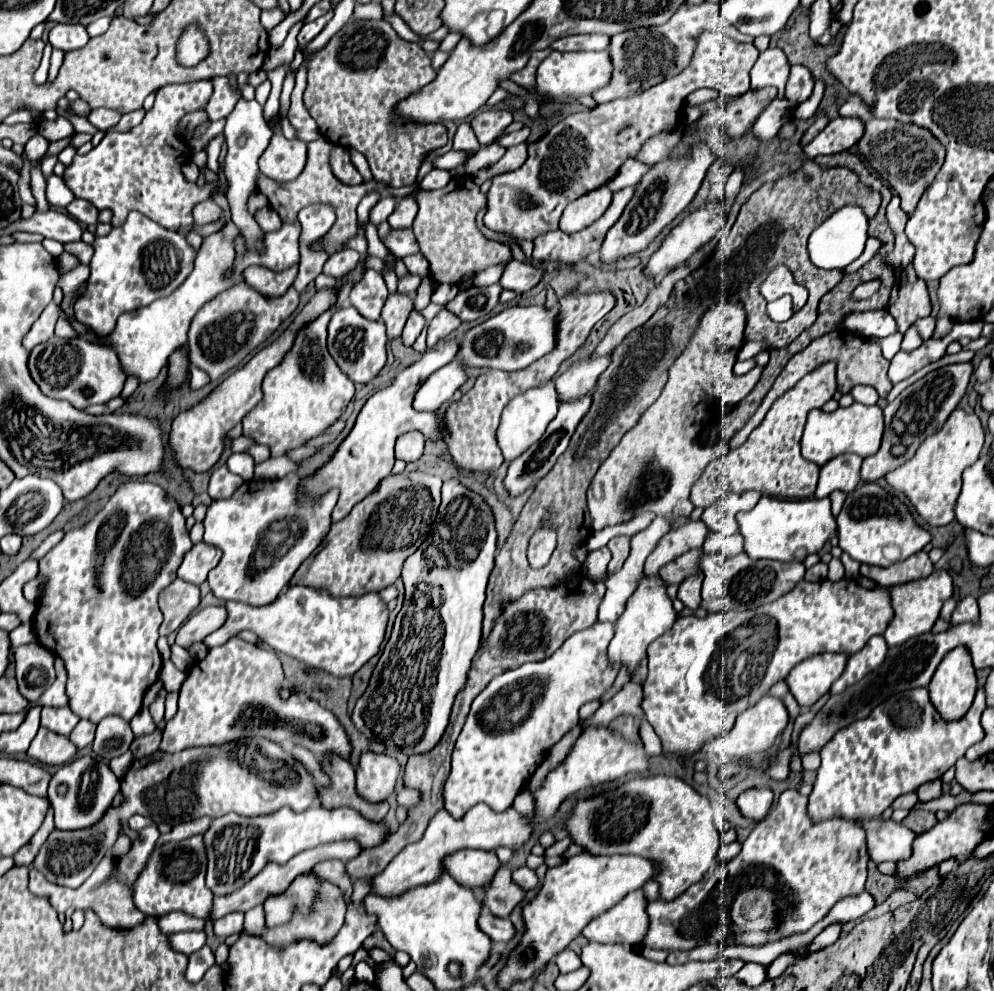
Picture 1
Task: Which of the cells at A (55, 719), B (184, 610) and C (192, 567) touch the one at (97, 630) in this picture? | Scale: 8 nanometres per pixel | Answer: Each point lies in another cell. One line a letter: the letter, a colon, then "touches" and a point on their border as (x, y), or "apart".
A: touches (74, 712)
B: touches (159, 605)
C: touches (182, 560)

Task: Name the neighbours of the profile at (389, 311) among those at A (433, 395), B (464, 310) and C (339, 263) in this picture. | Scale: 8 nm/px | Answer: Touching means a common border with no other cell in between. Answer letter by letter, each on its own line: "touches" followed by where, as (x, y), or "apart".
A: apart
B: apart
C: apart

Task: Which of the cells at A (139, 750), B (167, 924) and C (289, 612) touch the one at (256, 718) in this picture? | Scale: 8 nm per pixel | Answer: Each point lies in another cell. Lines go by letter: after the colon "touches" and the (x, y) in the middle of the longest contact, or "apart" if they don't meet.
A: touches (160, 741)
B: apart
C: touches (224, 643)

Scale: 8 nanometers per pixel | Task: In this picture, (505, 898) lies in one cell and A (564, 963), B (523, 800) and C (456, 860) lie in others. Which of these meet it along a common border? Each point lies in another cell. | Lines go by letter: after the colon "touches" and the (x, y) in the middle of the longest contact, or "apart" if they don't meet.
A: apart
B: apart
C: touches (492, 879)

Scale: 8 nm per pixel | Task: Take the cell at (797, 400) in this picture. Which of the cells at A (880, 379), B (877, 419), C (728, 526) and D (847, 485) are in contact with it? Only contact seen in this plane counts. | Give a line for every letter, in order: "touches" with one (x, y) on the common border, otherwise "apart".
A: touches (812, 371)
B: touches (801, 438)
C: touches (734, 492)
D: touches (817, 481)

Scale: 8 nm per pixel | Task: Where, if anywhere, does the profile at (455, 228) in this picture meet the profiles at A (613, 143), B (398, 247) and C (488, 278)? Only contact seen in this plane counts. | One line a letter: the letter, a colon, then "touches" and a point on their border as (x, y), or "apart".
A: touches (487, 201)
B: touches (416, 239)
C: touches (490, 266)

